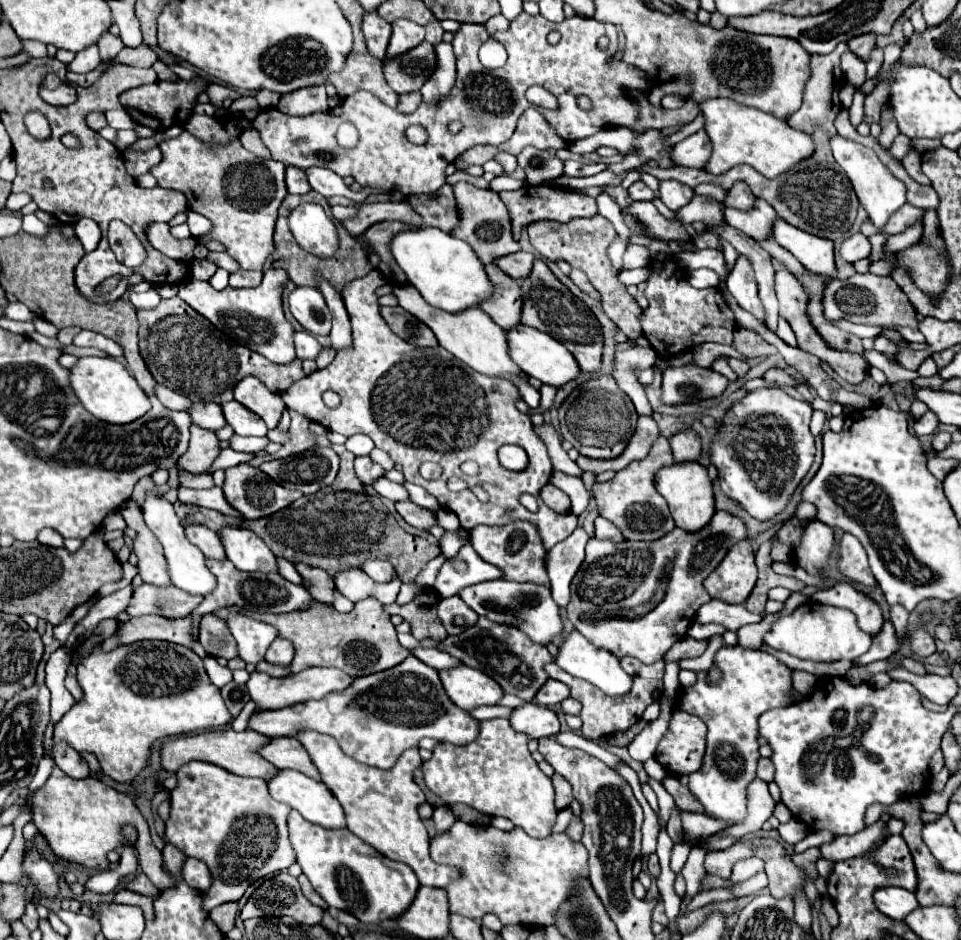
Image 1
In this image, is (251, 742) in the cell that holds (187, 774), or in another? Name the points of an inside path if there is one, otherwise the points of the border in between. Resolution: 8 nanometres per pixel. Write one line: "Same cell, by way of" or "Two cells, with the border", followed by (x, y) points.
Two cells, with the border (176, 772), (182, 765), (190, 761), (207, 761), (208, 763), (223, 767), (226, 771), (234, 773), (234, 775), (267, 780)

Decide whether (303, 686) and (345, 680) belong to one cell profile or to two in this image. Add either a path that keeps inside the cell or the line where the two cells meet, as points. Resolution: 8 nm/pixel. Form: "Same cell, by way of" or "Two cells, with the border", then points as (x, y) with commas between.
Same cell, by way of (325, 680)

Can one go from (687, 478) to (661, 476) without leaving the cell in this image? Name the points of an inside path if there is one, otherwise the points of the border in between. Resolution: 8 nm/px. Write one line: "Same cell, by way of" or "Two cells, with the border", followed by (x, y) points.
Same cell, by way of (674, 476)

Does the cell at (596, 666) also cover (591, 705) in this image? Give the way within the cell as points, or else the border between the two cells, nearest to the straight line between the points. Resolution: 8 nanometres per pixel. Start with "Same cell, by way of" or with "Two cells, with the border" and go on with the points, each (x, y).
Two cells, with the border (555, 662), (570, 675), (584, 679), (584, 681), (589, 681), (606, 695), (616, 696), (625, 695), (633, 685), (632, 678), (624, 671), (620, 660)

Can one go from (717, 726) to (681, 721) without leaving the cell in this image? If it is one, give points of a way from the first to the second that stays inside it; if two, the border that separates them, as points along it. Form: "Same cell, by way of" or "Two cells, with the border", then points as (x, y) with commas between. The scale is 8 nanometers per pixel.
Two cells, with the border (679, 708), (697, 715), (704, 721), (707, 727), (706, 750), (702, 766), (698, 771), (694, 771), (694, 773), (688, 776)

